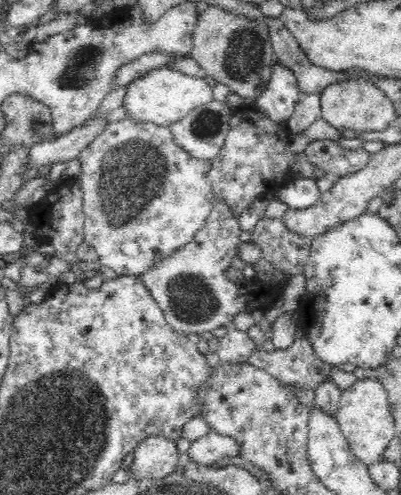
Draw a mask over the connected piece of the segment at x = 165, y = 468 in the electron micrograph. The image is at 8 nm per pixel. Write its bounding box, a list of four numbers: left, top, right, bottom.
[130,435,181,479]

